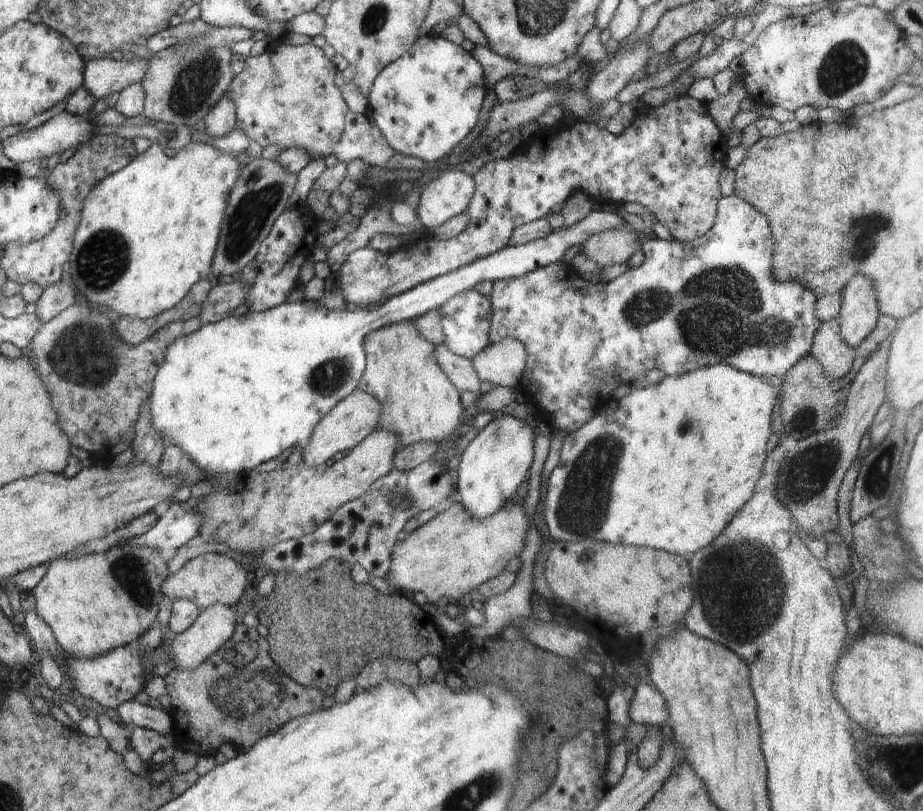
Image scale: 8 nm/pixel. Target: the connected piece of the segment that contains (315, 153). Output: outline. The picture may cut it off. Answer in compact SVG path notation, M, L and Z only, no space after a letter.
M281 41L269 42L267 49L262 52L262 54L246 57L244 69L240 74L236 75L230 83L228 94L226 95L232 99L233 105L235 106L237 128L244 130L247 136L251 138L251 142L259 142L263 147L268 146L268 144L276 144L276 146L279 146L282 150L294 147L306 149L307 154L311 154L311 160L320 157L328 157L334 152L334 146L336 146L336 143L340 140L340 135L344 128L344 116L346 116L346 113L349 111L343 94L341 93L341 89L334 83L334 74L336 74L336 70L338 69L335 67L335 64L324 55L324 51L312 43L293 46Z

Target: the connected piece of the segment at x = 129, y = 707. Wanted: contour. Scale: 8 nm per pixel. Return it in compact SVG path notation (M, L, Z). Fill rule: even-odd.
M135 698L123 702L117 709L118 716L124 724L134 724L134 726L150 729L172 738L173 720L171 712L141 704Z

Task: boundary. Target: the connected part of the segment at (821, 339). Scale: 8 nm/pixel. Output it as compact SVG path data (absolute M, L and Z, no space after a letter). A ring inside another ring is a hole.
M839 317L820 323L815 332L811 352L822 365L823 373L832 381L844 378L855 359L853 349L842 337Z

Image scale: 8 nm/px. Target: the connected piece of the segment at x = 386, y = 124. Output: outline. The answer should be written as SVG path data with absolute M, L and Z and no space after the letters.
M438 33L419 36L398 60L385 66L376 76L367 94L369 115L388 144L406 156L421 158L424 163L452 154L454 147L480 124L480 110L487 94L482 65L462 45L441 38Z

